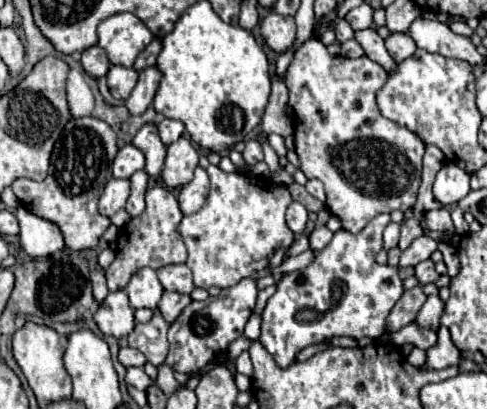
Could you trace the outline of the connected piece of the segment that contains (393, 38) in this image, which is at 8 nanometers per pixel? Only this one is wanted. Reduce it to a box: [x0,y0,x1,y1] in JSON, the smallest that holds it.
[386,33,416,63]

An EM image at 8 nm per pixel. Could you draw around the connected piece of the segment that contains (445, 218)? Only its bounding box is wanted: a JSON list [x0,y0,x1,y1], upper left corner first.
[426,207,454,233]

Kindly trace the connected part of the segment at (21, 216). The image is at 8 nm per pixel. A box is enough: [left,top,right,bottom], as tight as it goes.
[16,207,64,257]

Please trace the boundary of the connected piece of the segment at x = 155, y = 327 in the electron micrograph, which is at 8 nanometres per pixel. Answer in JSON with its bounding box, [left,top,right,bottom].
[128,311,168,367]

